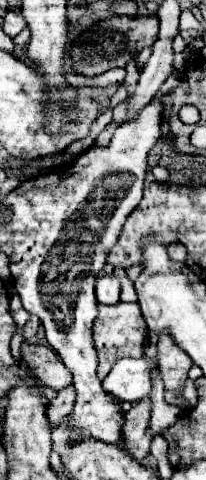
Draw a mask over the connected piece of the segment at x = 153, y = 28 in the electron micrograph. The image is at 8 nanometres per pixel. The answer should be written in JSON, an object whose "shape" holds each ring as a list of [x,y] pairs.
{"shape":[[[110,16],[106,20],[98,20],[88,30],[80,32],[80,36],[72,42],[72,70],[76,74],[94,78],[112,68],[126,68],[126,64],[138,54],[144,46],[152,46],[158,38],[158,18],[156,16]]]}

